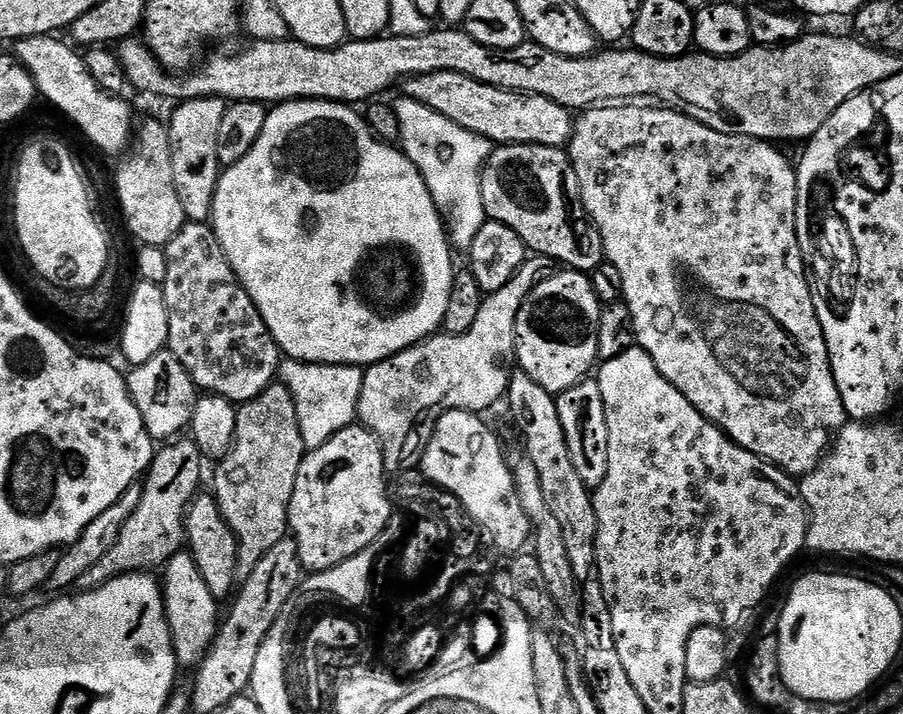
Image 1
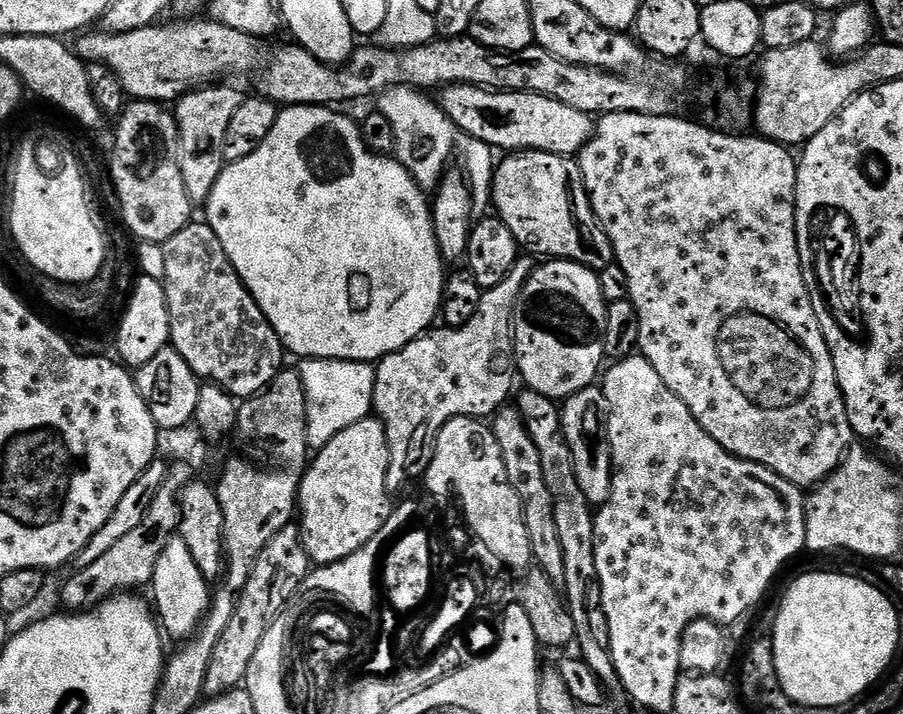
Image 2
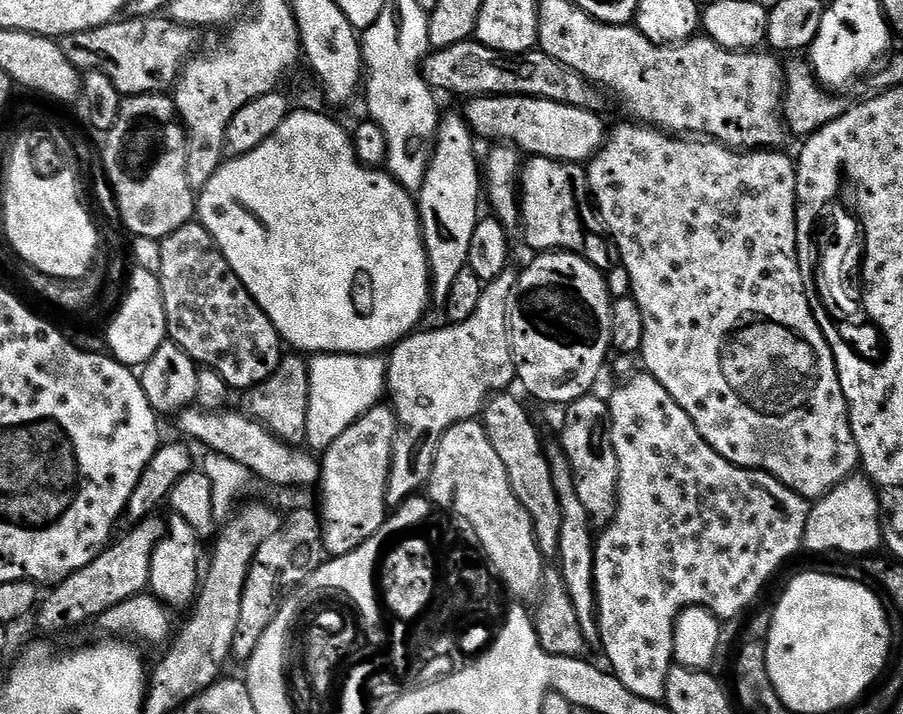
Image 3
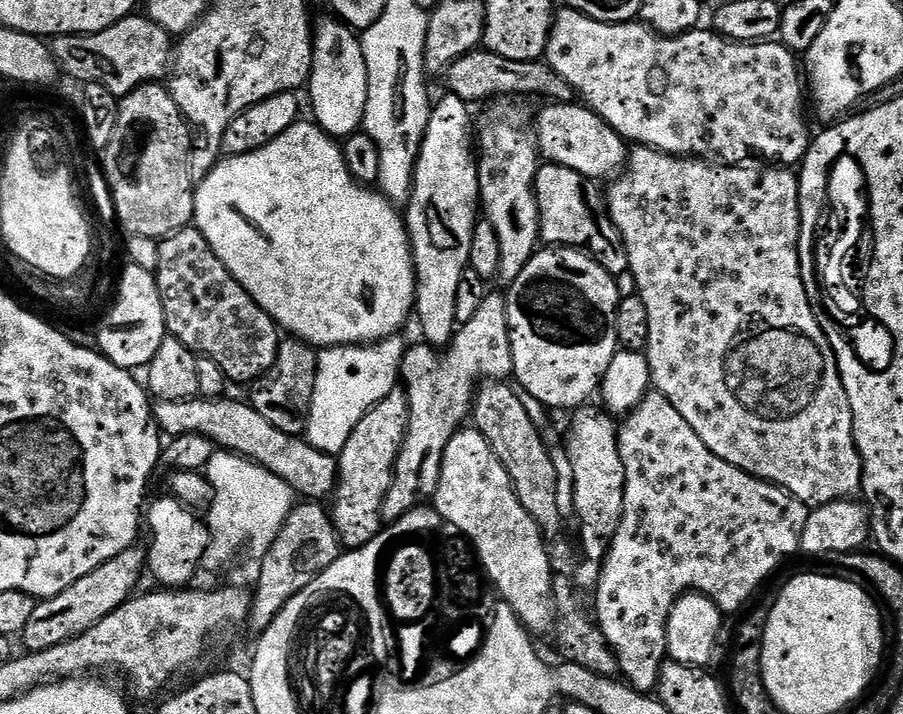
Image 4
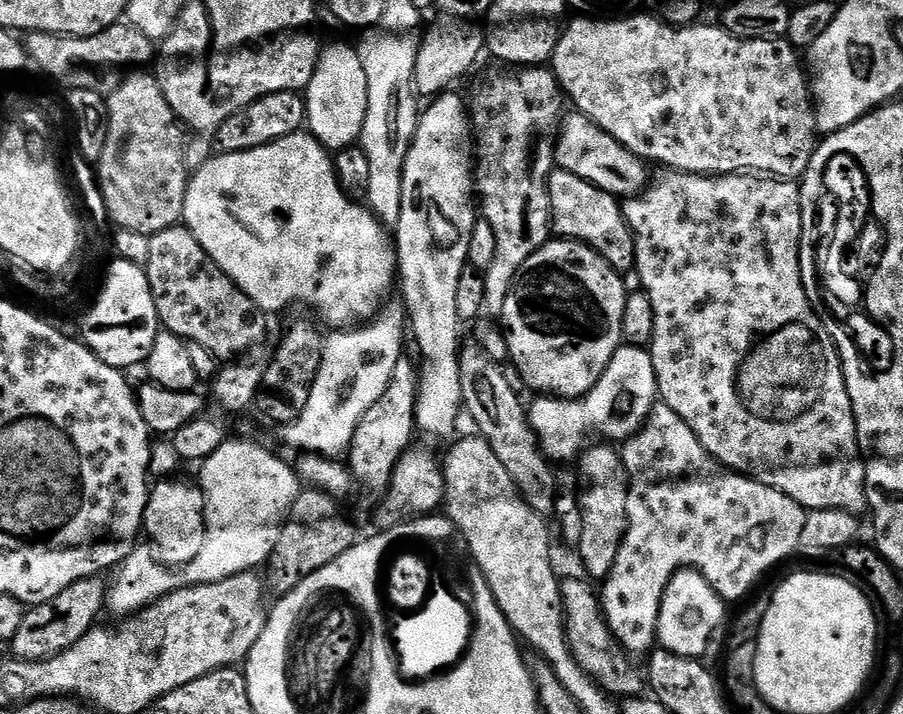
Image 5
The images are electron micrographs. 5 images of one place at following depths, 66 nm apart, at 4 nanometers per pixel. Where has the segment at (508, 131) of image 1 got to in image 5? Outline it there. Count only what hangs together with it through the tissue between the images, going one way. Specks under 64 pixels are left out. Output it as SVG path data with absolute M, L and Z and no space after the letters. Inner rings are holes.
M572 110L569 113L569 116L567 113L559 121L558 131L554 136L555 167L559 171L569 172L586 182L590 182L595 188L600 188L603 192L609 192L611 196L617 198L639 196L650 183L650 174L644 170L646 168L645 161L634 155L626 146L622 146L622 142L618 142L610 134L606 134L606 130L602 130L590 118L583 116L581 112Z

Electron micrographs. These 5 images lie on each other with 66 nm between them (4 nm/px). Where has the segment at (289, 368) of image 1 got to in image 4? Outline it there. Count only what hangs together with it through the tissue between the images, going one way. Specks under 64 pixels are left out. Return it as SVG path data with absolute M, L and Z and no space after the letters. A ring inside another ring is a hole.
M389 338L374 344L345 344L339 348L325 348L317 355L316 381L313 386L313 398L309 404L306 419L306 438L310 446L326 454L339 457L346 446L354 426L378 402L386 399L397 387L400 374L400 359L404 356L406 344L400 338Z

